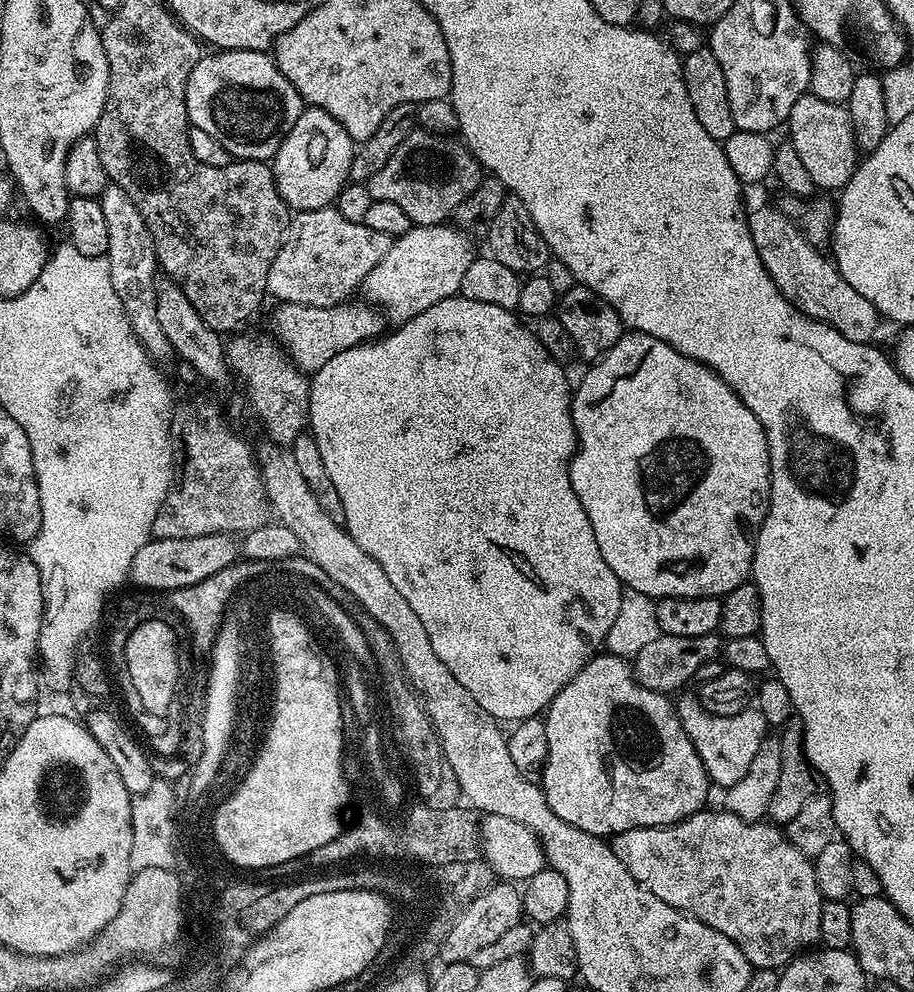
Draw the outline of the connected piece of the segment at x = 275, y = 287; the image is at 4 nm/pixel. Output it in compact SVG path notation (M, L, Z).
M335 206L296 212L289 219L288 228L284 231L284 241L270 266L267 295L277 296L277 301L286 304L302 306L332 308L335 304L343 304L355 288L357 291L363 285L366 274L374 266L378 266L378 262L382 262L389 243L390 238L386 234L378 234L378 230L370 230L370 226L363 223L350 222Z

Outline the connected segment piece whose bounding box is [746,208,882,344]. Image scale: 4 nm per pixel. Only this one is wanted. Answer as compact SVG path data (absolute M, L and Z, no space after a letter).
M756 208L747 213L750 238L758 250L758 258L762 258L762 266L766 266L768 277L778 286L778 290L799 312L804 312L814 320L828 324L842 338L850 338L850 342L866 344L875 341L876 331L882 325L882 317L876 307L842 274L835 263L827 255L824 256L817 245L811 244L808 237L800 231L800 225L784 212L776 208Z

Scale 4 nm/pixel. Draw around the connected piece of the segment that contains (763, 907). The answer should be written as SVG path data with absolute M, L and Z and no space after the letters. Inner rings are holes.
M701 810L692 816L686 817L685 820L680 820L676 824L665 824L663 828L627 828L625 832L618 832L615 836L611 837L610 846L614 850L618 862L622 862L622 866L626 866L626 870L630 870L632 877L646 890L650 890L650 894L662 898L662 902L674 906L679 912L686 912L688 915L706 922L706 926L710 926L714 930L726 934L726 938L734 941L742 950L742 954L746 954L746 958L752 963L753 969L783 969L792 963L797 954L811 949L815 945L812 943L817 943L820 940L822 906L825 899L821 896L820 887L816 881L815 863L813 863L809 856L802 854L802 850L798 850L793 846L788 840L787 835L775 823L743 820L735 816L733 812L727 810L719 810L720 812L708 811Z

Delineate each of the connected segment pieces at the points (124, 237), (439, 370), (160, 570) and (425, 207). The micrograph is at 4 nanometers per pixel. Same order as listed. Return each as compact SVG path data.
M109 183L104 193L98 197L106 218L109 248L106 255L110 278L114 282L114 290L126 310L126 318L148 355L157 362L173 359L174 353L170 346L170 338L162 334L162 325L158 323L158 302L156 301L156 281L158 265L156 251L152 245L152 235L138 214L138 206L130 202L130 194L122 190L122 186Z
M463 298L443 300L430 306L430 310L403 321L397 327L400 328L397 332L389 331L387 335L375 342L365 342L358 345L357 348L342 350L334 354L334 358L330 358L326 366L311 373L308 385L310 434L316 440L318 450L322 454L322 462L326 462L326 474L330 474L330 482L334 482L334 490L338 490L338 498L342 498L344 527L352 535L354 542L358 542L358 546L362 546L362 550L366 550L366 554L370 554L370 558L374 558L378 566L382 566L382 570L386 570L386 578L394 582L394 590L398 590L398 594L402 594L402 598L410 602L414 614L418 614L422 626L426 626L426 635L430 638L430 646L434 646L434 654L438 654L438 658L446 662L446 670L450 670L450 674L454 674L454 678L458 678L458 682L462 682L462 686L470 690L470 698L474 698L474 702L478 702L478 706L482 706L482 710L486 710L498 722L531 720L539 717L547 709L549 702L576 677L578 670L582 670L584 663L590 659L590 653L596 650L591 650L591 648L596 648L599 644L601 647L607 641L610 626L614 626L614 618L618 615L618 602L622 591L619 578L614 574L614 570L610 570L610 566L606 566L606 558L602 558L602 550L598 550L598 538L594 538L594 526L590 526L590 518L586 518L586 510L582 510L582 502L578 502L578 494L574 494L574 486L570 482L568 465L572 463L572 454L576 451L576 431L572 425L572 397L570 384L568 388L568 380L564 377L565 369L557 360L550 358L550 354L536 340L535 335L529 329L527 332L519 322L521 323L506 308L498 308Z
M227 532L202 534L198 538L150 538L134 554L131 583L140 588L149 588L152 592L171 594L182 587L194 586L224 567L229 567L238 560L238 540Z
M412 130L405 136L402 143L390 154L386 166L382 170L367 180L366 185L369 194L373 200L382 202L395 202L402 211L405 212L406 218L410 218L413 225L425 228L431 224L444 224L445 221L455 213L456 208L478 190L482 179L482 169L472 151L468 149L467 144L459 139L451 140L448 134L437 134L435 131Z

